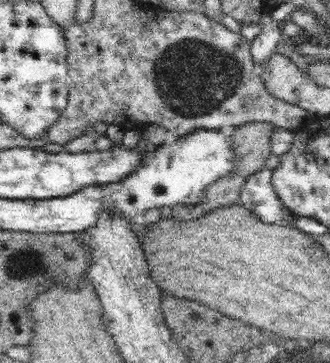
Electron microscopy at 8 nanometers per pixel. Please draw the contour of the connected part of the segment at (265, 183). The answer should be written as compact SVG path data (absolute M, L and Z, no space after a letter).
M263 169L250 175L241 189L239 204L245 206L266 223L287 225L287 211L271 185L272 170Z

